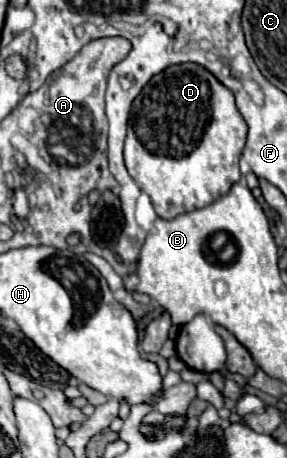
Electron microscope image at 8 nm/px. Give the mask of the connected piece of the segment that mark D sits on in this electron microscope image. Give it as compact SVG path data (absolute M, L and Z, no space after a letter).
M194 62L174 64L174 66L168 66L162 74L156 74L156 76L142 88L142 92L138 94L138 98L134 100L132 112L130 112L130 120L128 120L126 144L124 144L124 162L126 162L126 168L128 168L130 176L134 178L134 182L150 196L156 214L158 214L160 218L170 220L170 218L176 218L176 216L180 216L180 214L186 214L186 212L192 212L192 210L210 206L210 204L216 202L220 196L228 194L228 190L242 178L240 168L238 168L238 162L240 162L242 148L244 148L244 144L246 144L246 134L248 134L248 126L246 126L242 114L240 114L238 108L236 108L234 94L232 94L226 86L222 86L222 82L218 82L218 78L214 78L214 74L210 74L204 66L198 66L198 64L194 64Z

